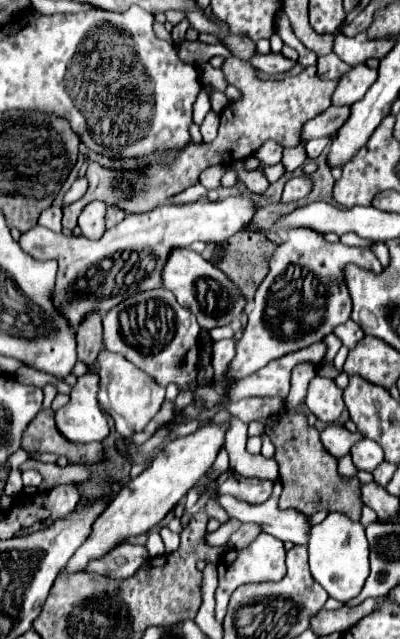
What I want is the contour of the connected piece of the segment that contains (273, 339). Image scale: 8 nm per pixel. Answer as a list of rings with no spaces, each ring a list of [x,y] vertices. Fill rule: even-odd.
[[[293,228],[287,232],[287,242],[279,244],[269,260],[269,272],[263,278],[261,286],[257,288],[257,294],[253,298],[253,308],[249,308],[247,312],[247,328],[239,340],[239,344],[235,346],[235,358],[231,360],[227,374],[223,376],[223,380],[217,380],[215,384],[209,386],[199,386],[193,392],[193,402],[197,404],[197,400],[205,406],[205,408],[213,408],[215,404],[221,404],[227,400],[227,390],[235,380],[241,380],[253,372],[257,372],[259,368],[267,366],[271,360],[277,360],[285,354],[297,352],[301,348],[307,348],[309,344],[321,342],[327,334],[333,332],[335,326],[347,322],[351,318],[351,296],[345,284],[345,266],[347,264],[357,264],[363,270],[371,270],[375,274],[383,272],[383,266],[379,264],[379,260],[375,258],[373,250],[369,248],[351,248],[345,246],[341,242],[331,244],[323,238],[323,234],[311,230],[311,228]],[[285,320],[297,320],[299,326],[285,326]]]

